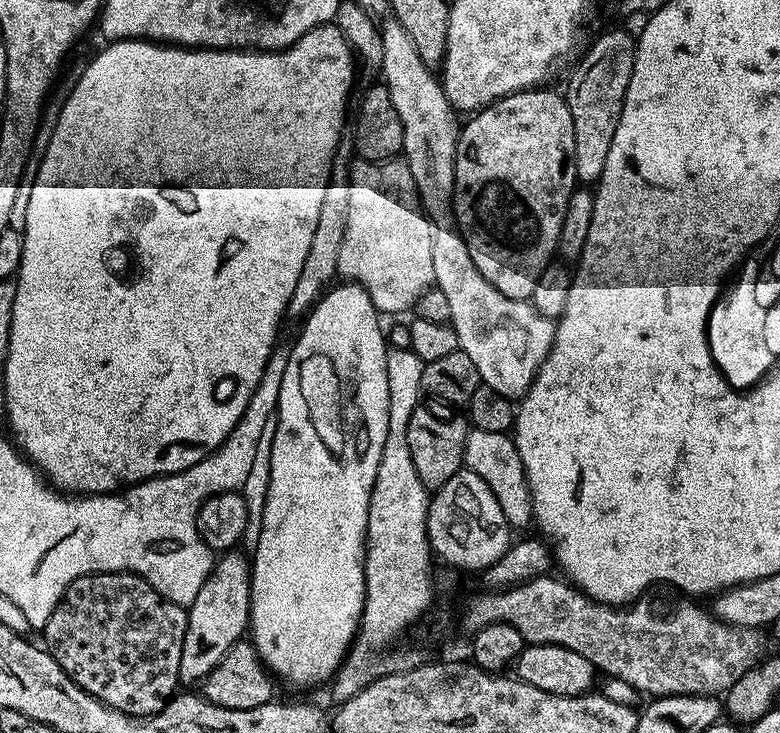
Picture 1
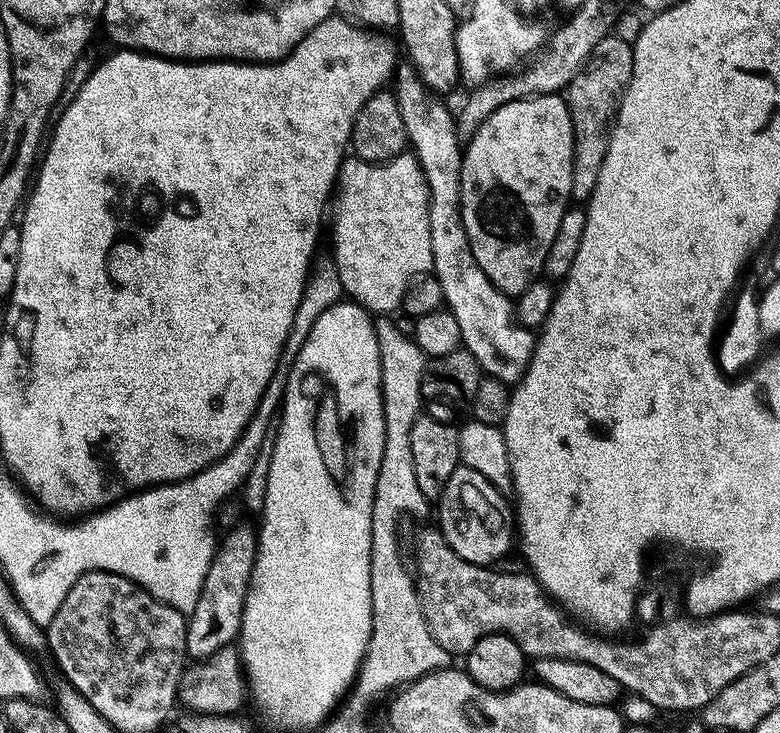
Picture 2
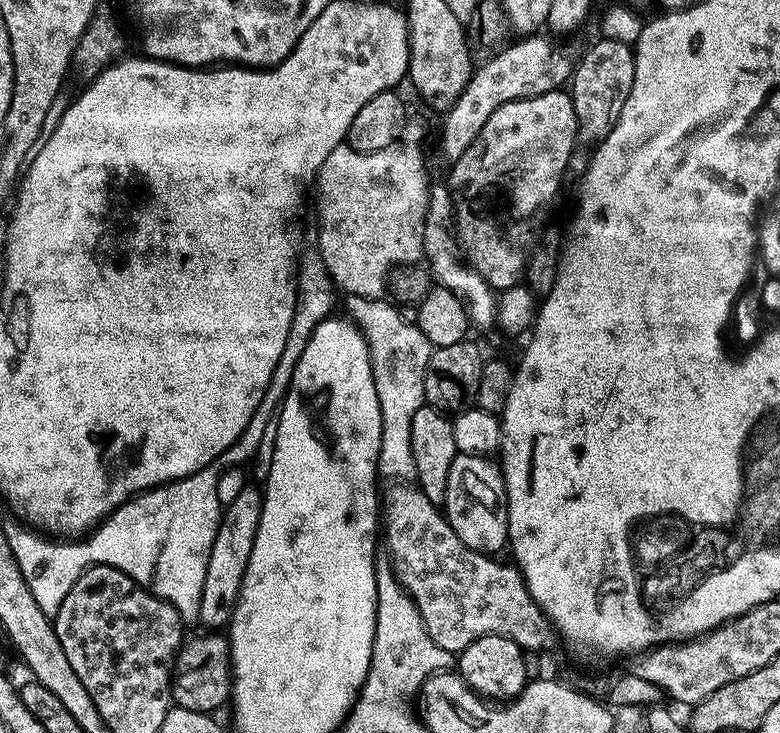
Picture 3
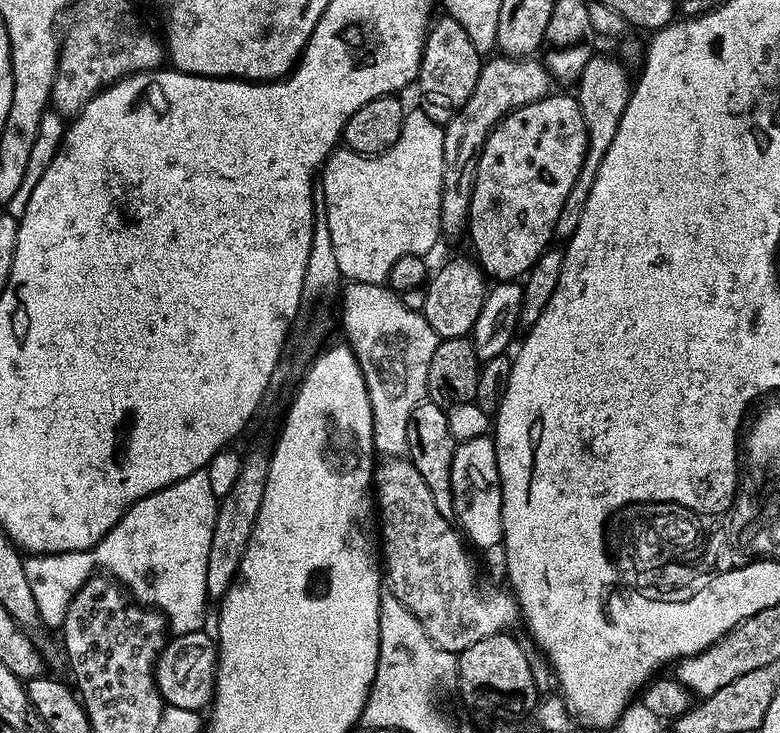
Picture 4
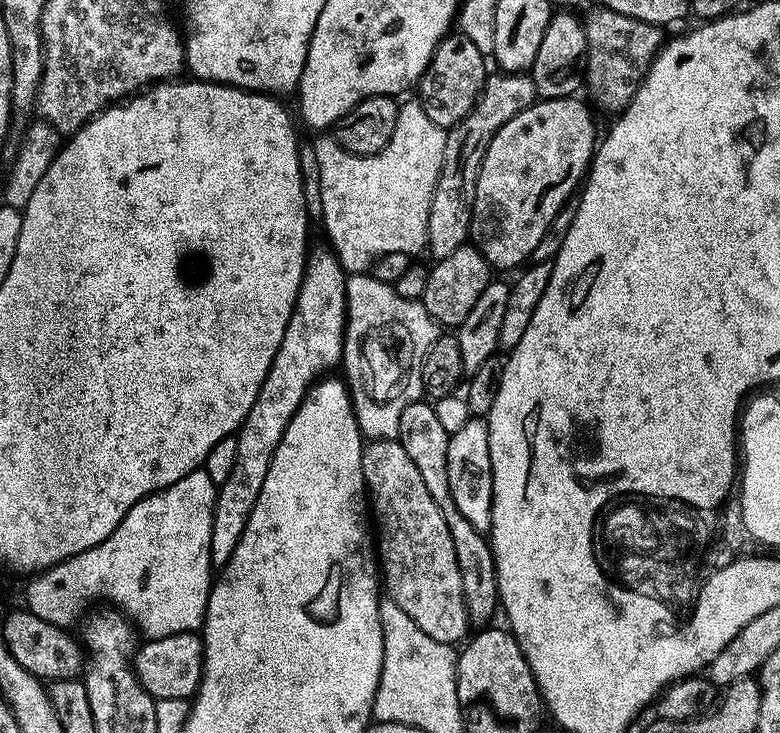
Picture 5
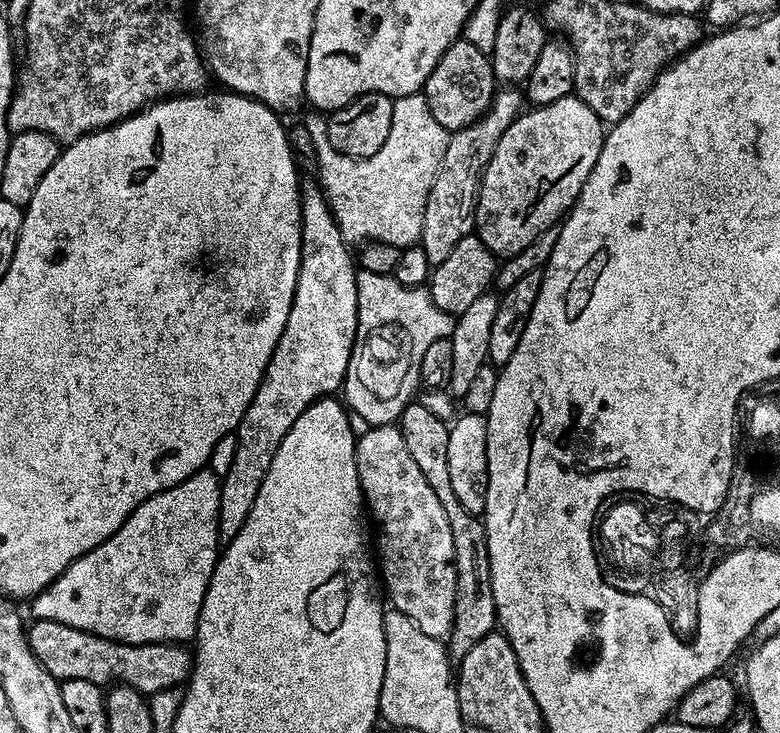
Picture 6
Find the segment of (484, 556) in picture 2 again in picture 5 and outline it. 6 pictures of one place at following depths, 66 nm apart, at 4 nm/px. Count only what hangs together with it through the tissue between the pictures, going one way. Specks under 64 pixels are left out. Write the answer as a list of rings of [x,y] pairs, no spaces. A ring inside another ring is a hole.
[[[473,418],[462,426],[462,430],[451,433],[446,450],[446,474],[450,474],[450,494],[454,494],[454,506],[474,530],[487,533],[492,526],[492,463],[490,462],[490,438],[488,421],[484,418]]]

